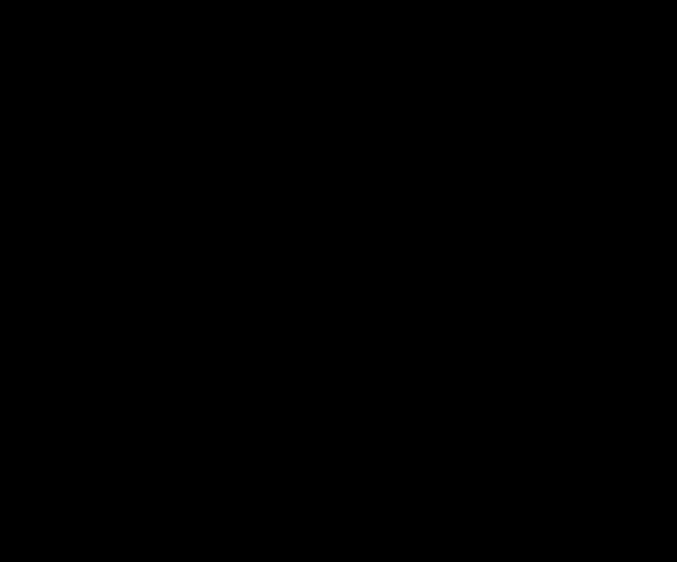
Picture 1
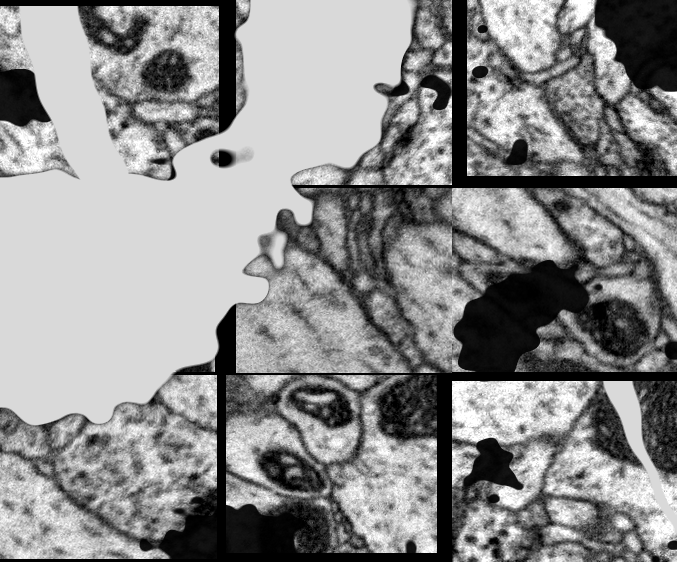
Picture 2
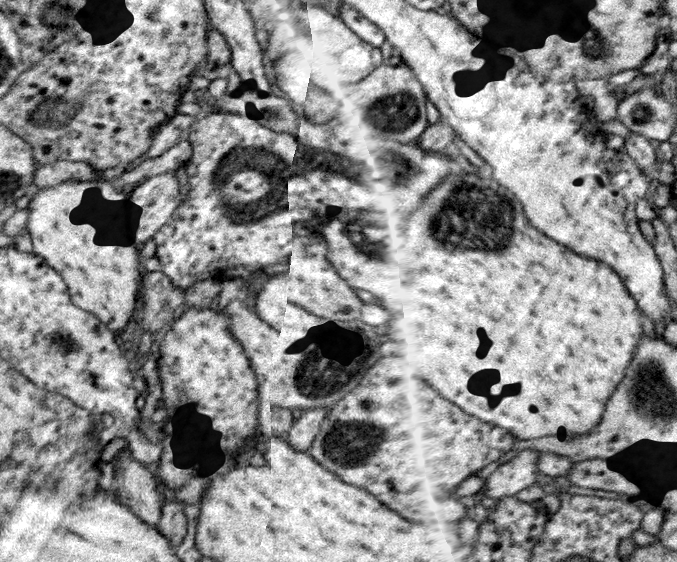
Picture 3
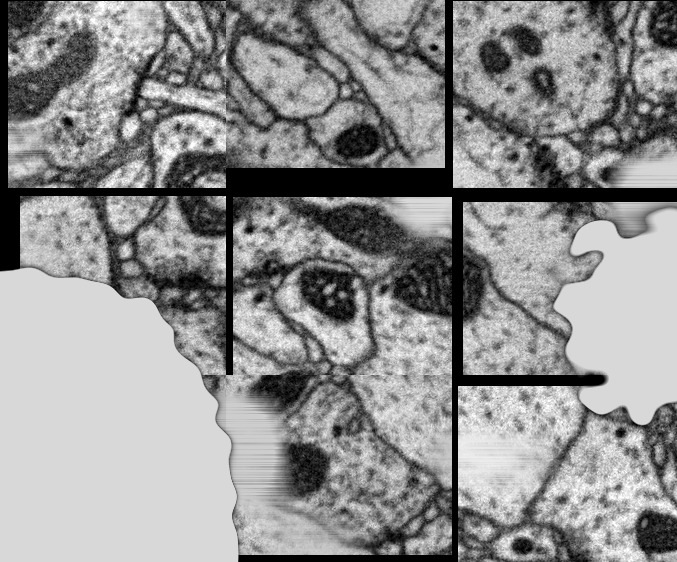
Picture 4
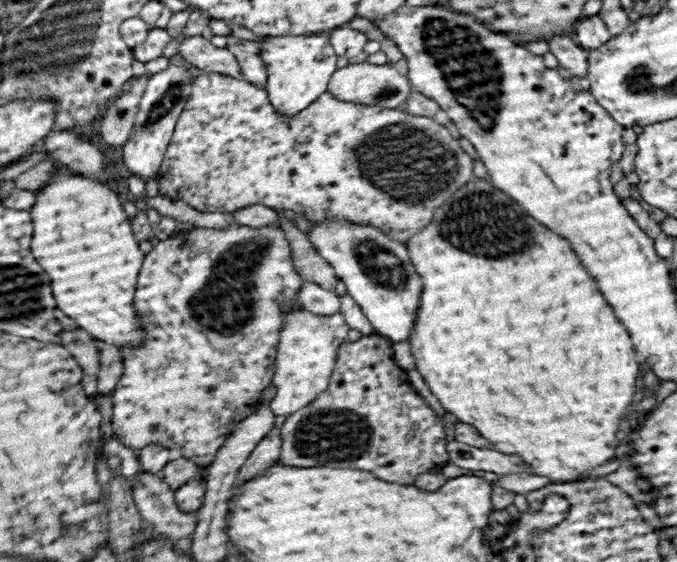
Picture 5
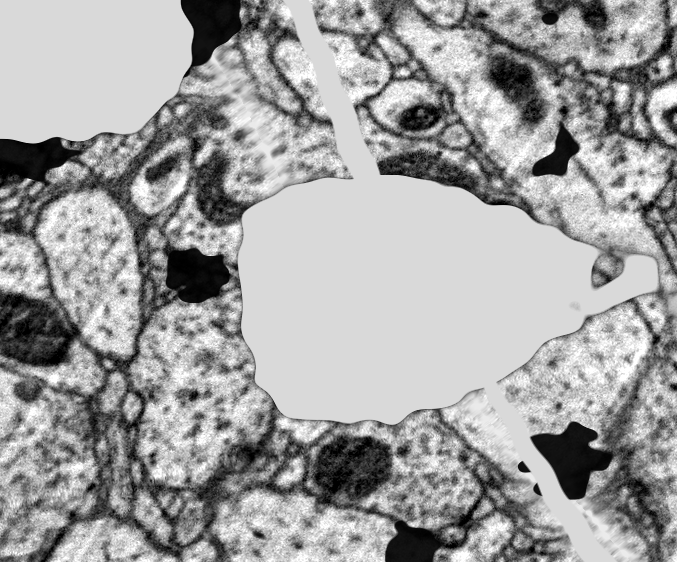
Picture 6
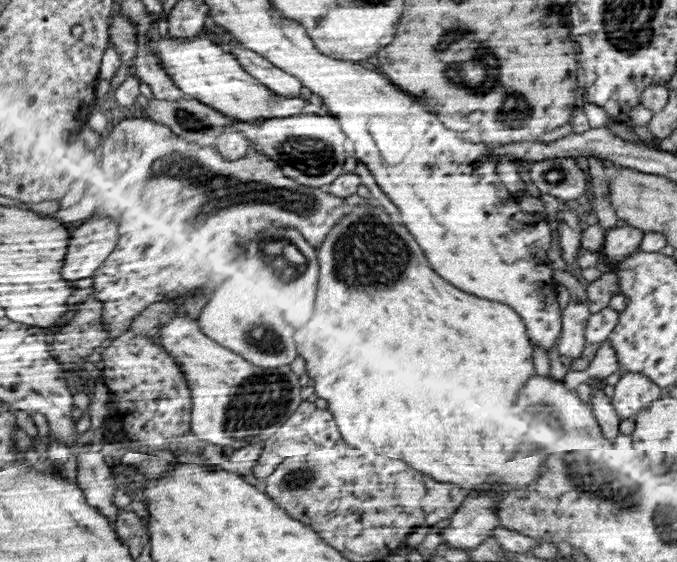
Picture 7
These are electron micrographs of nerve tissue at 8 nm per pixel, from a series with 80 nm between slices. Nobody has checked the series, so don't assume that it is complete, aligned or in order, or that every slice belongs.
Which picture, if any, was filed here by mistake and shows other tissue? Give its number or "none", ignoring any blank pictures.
none

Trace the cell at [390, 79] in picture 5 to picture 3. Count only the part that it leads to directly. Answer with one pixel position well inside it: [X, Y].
[392, 103]

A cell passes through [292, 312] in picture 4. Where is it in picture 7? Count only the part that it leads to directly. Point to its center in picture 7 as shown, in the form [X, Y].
[287, 273]

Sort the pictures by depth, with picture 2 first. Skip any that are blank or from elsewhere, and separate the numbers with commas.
2, 7, 3, 4, 6, 5

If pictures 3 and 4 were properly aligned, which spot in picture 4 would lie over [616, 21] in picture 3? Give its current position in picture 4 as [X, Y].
[580, 81]

